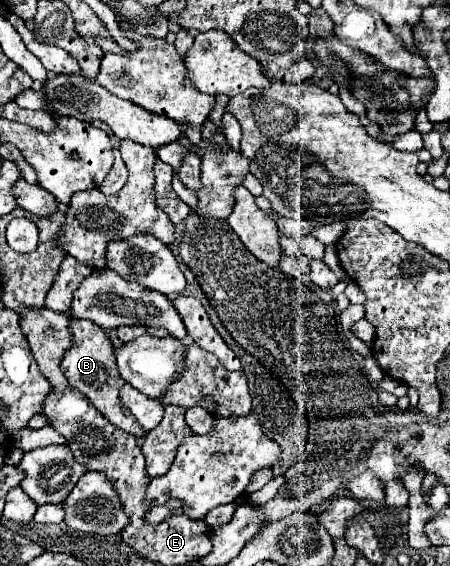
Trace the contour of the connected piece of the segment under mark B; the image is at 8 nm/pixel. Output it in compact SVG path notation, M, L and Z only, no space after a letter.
M71 318L69 330L71 330L71 348L61 358L61 370L63 370L65 378L69 380L69 386L73 386L85 398L89 398L89 402L113 426L117 426L117 428L141 438L145 432L141 430L141 426L137 424L133 414L129 414L129 410L123 408L121 402L119 402L119 390L123 386L123 378L117 372L115 356L113 356L113 344L107 338L107 334L103 332L103 328L99 328L95 322L89 322L89 320Z

